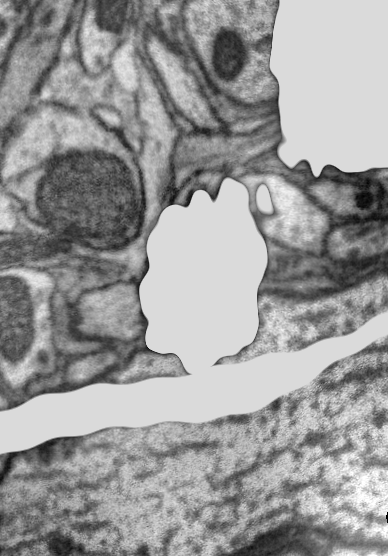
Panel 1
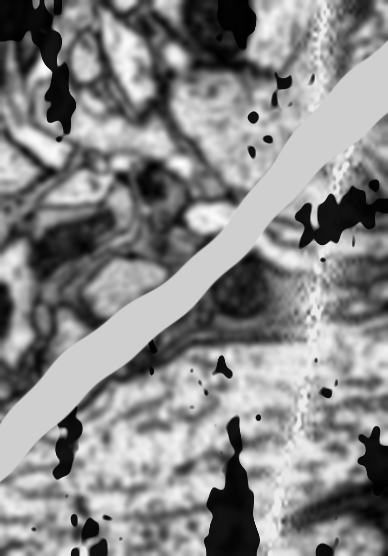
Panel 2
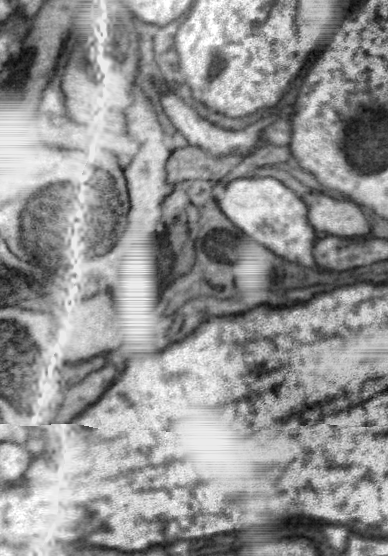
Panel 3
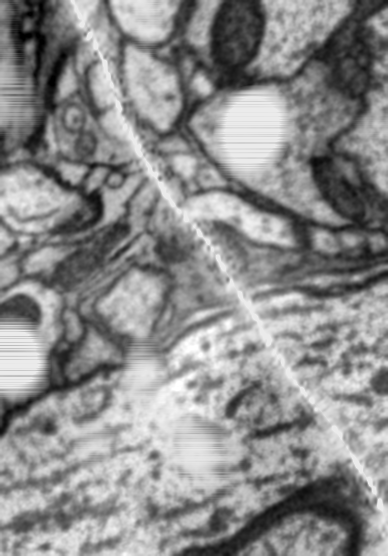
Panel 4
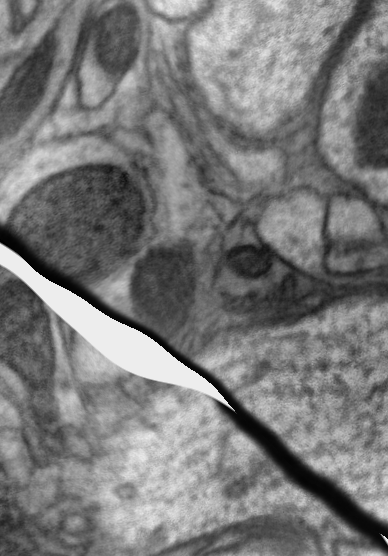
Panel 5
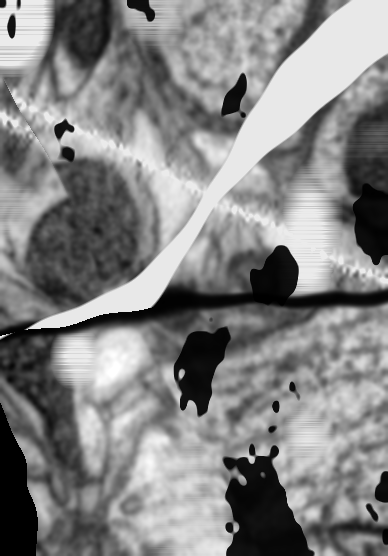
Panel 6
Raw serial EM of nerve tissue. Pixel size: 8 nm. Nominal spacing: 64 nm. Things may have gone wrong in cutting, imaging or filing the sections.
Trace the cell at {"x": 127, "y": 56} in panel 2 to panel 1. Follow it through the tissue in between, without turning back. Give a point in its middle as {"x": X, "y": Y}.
{"x": 184, "y": 92}

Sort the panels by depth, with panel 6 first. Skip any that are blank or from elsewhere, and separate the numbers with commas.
6, 5, 3, 1, 4, 2

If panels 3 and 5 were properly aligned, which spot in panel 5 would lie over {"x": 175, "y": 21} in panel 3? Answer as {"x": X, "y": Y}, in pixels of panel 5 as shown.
{"x": 184, "y": 17}

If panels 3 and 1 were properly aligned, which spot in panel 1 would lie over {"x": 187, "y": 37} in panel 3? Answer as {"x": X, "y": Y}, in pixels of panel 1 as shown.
{"x": 195, "y": 20}

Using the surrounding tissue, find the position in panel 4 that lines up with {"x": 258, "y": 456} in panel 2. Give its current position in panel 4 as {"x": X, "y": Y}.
{"x": 243, "y": 423}

